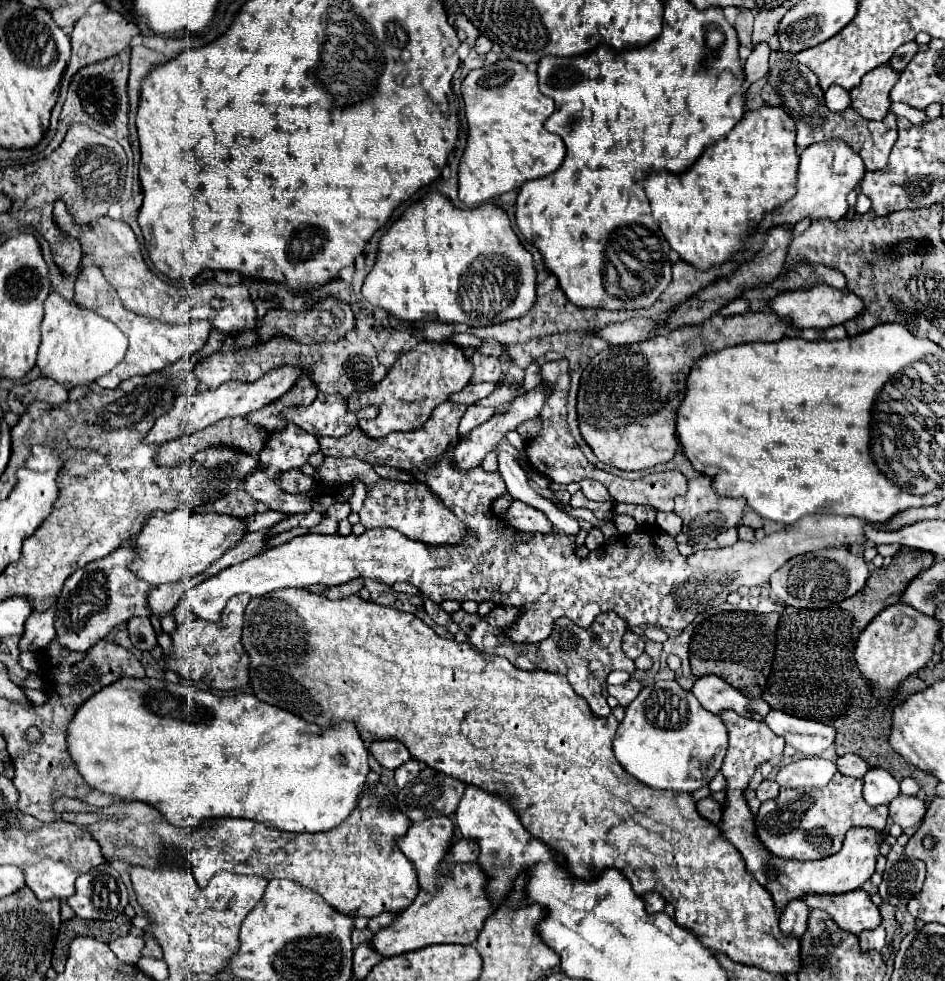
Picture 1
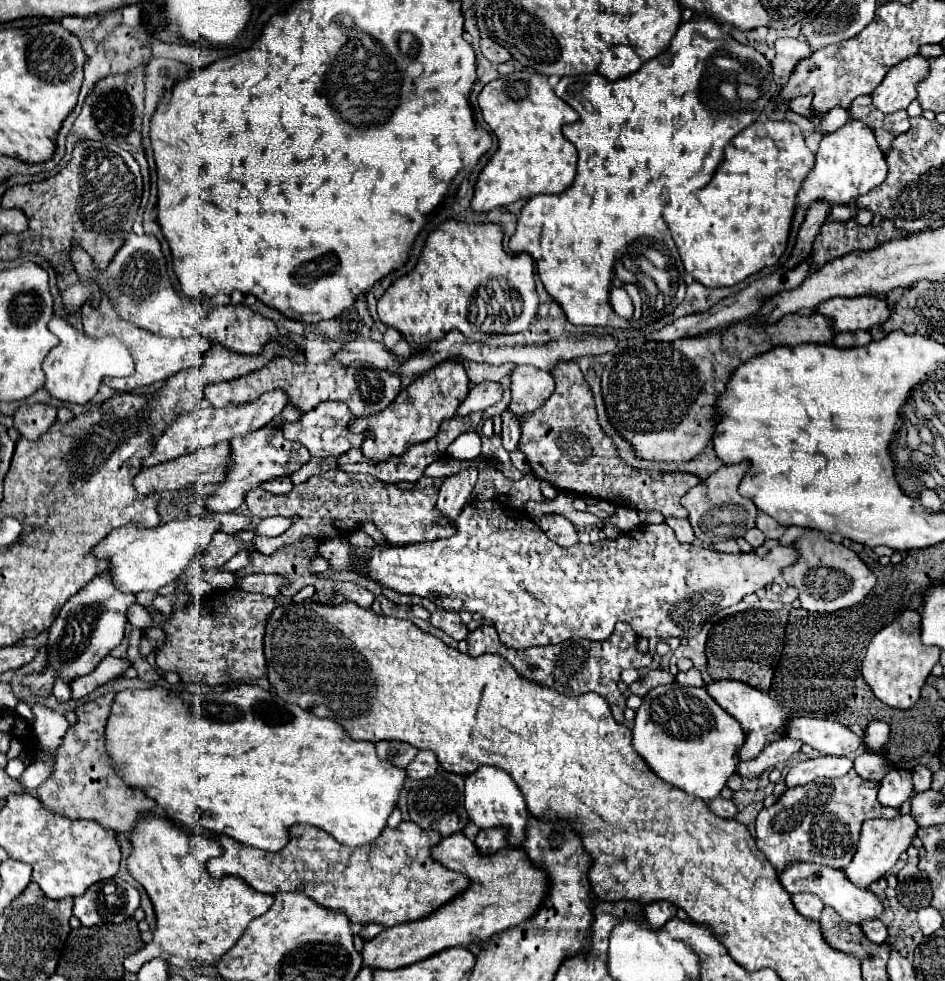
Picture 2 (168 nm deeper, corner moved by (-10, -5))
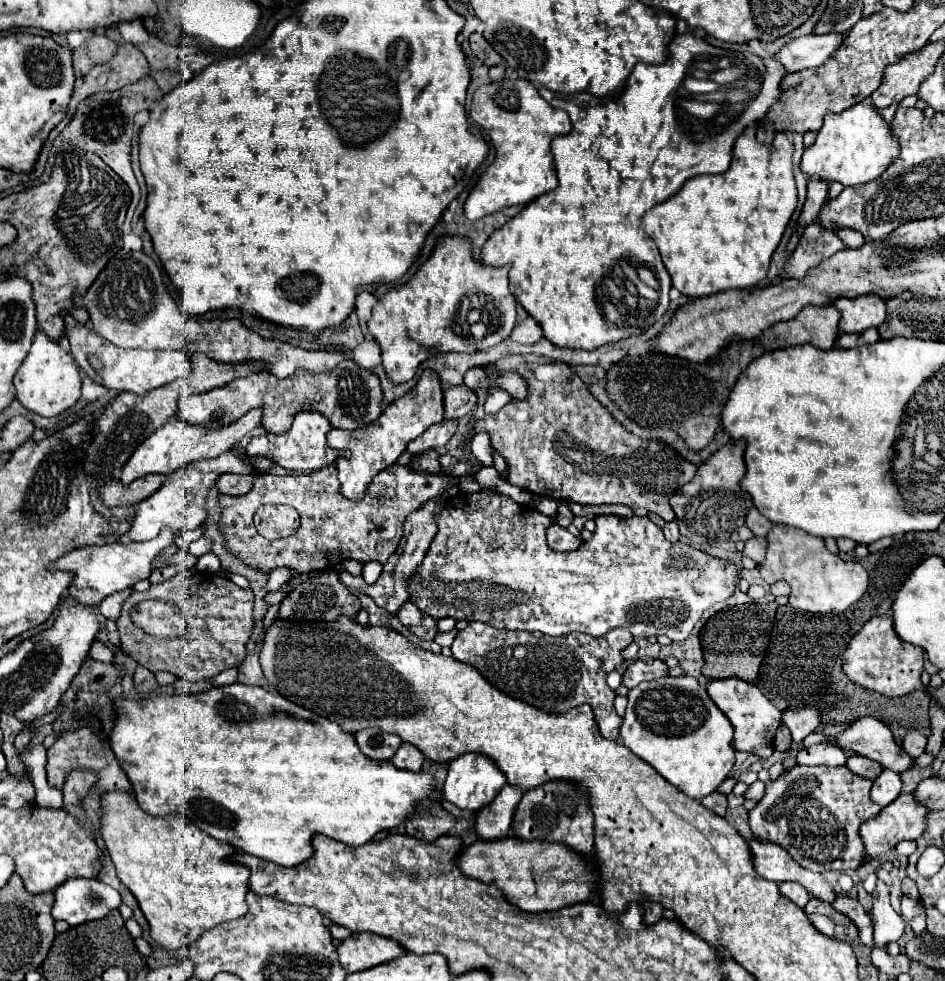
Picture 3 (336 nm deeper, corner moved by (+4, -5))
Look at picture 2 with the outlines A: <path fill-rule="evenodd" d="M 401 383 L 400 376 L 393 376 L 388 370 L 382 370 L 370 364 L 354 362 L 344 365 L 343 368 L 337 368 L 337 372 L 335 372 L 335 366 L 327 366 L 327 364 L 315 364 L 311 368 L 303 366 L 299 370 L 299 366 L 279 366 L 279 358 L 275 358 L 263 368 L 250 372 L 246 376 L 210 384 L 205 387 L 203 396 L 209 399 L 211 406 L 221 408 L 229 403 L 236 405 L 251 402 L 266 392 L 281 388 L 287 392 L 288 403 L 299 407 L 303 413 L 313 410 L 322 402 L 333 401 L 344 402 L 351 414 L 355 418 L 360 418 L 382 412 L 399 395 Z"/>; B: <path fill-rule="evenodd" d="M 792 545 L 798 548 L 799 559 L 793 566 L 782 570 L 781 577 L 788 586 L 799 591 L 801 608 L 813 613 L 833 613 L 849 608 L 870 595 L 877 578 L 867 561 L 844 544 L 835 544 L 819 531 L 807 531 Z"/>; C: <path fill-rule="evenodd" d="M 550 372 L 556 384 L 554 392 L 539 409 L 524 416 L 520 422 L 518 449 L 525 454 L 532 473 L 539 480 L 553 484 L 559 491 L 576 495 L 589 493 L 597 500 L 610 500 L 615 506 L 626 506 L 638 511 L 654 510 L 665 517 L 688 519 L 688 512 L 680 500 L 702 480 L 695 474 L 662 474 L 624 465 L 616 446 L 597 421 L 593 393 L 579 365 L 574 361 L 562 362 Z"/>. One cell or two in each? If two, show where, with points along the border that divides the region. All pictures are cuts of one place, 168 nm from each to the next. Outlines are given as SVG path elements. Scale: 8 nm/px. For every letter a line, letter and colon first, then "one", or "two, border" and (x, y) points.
A: one
B: one
C: one

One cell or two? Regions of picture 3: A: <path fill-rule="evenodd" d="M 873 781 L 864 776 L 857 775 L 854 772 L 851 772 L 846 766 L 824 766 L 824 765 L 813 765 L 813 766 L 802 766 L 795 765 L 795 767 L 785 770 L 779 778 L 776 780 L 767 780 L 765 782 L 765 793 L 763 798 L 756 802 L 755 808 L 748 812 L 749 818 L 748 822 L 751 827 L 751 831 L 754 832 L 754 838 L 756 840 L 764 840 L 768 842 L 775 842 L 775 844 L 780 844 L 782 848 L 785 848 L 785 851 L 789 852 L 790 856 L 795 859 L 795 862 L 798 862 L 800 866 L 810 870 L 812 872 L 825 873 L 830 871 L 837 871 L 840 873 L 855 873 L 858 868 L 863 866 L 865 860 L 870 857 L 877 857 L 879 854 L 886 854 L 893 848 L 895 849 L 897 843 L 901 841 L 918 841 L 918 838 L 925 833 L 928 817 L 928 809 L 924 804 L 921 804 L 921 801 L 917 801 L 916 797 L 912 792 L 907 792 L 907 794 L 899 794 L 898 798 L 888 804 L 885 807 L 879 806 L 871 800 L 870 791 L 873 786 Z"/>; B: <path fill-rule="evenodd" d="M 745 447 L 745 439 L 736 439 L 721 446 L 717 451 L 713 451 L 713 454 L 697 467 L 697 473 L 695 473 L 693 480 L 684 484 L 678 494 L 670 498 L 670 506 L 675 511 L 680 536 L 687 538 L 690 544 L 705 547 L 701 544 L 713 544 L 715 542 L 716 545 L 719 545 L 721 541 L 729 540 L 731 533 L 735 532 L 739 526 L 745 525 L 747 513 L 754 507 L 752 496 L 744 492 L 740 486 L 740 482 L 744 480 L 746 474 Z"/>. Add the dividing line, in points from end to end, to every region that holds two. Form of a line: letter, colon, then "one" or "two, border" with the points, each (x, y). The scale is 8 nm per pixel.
A: two, border (882, 807), (877, 815), (867, 819), (859, 827), (865, 859)
B: one

